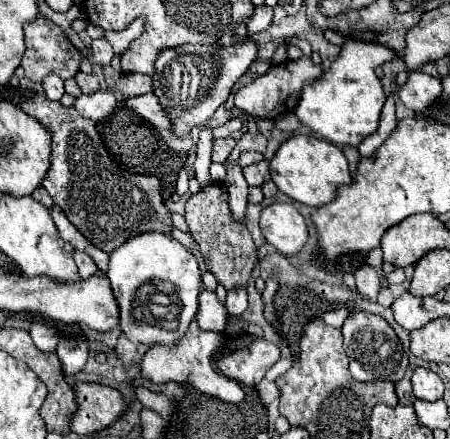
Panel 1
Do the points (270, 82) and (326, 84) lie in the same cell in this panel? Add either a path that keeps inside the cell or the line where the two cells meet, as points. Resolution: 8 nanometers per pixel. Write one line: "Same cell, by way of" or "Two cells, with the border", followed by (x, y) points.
Two cells, with the border (294, 112), (304, 84), (321, 77), (324, 70)

